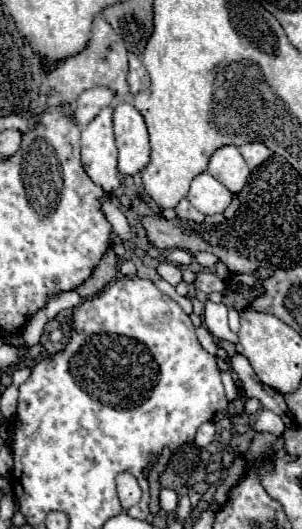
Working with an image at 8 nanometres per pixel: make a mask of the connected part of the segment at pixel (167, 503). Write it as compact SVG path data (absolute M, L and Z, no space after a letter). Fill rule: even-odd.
M160 490L160 506L166 510L166 512L174 512L176 506L178 506L178 494L174 490Z

